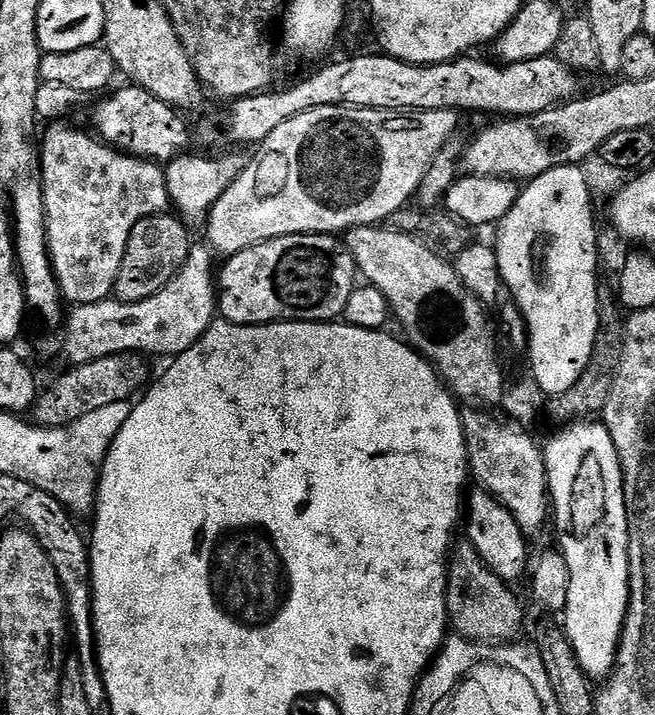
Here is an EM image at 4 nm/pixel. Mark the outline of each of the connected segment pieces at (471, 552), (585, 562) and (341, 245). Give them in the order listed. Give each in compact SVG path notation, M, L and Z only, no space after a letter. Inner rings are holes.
M467 538L461 539L461 544L459 541L453 547L448 561L448 623L451 631L466 640L489 646L497 642L511 641L515 637L512 635L521 631L526 608L525 605L520 605L519 598L508 588L511 587L502 578L498 578L498 574L494 574L494 570L490 570L486 562L482 562L478 550L474 550L472 543Z
M585 418L572 423L561 432L556 432L548 440L548 445L543 445L544 465L548 475L548 495L550 497L550 508L554 513L554 524L556 520L556 536L560 539L558 549L564 556L566 566L569 568L569 590L566 594L566 604L562 611L562 627L564 633L570 638L574 646L574 654L582 666L582 670L589 678L607 677L616 664L616 650L620 647L620 634L624 629L624 618L628 613L628 515L626 514L626 498L624 497L624 475L618 458L618 450L614 446L614 438L610 438L608 428L603 422L597 422L592 418Z
M292 233L250 245L223 261L218 272L218 312L235 324L278 324L290 320L336 322L343 317L346 302L350 302L350 294L356 287L355 258L343 239L329 233Z

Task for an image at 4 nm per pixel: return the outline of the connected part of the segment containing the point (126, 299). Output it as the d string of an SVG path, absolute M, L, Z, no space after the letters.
M172 214L146 216L134 226L128 239L126 254L122 258L122 266L118 270L115 299L122 303L136 303L158 294L179 273L187 262L190 247L189 229L183 221Z

